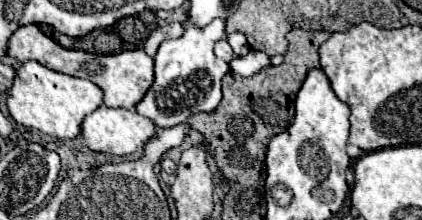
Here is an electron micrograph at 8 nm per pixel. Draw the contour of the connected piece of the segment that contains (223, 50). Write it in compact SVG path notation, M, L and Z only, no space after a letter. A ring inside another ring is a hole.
M220 40L220 42L216 42L216 46L214 46L214 54L216 54L218 58L222 58L224 62L232 62L232 60L236 58L234 50L230 48L230 44L228 44L226 40Z

